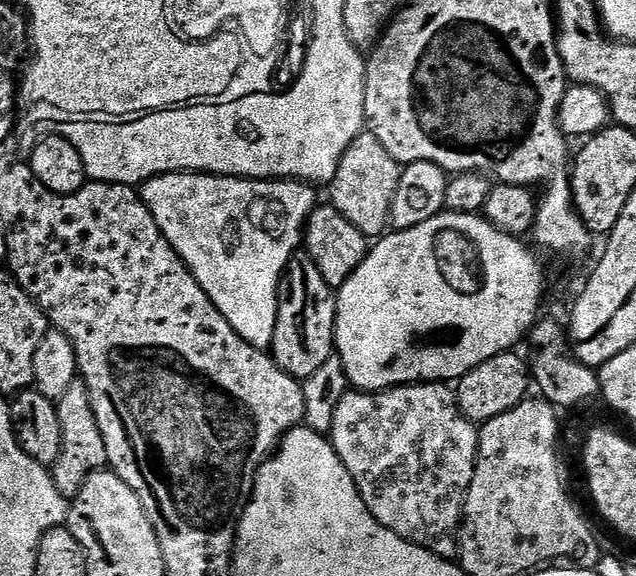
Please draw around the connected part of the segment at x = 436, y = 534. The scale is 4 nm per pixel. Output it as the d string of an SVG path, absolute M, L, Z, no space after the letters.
M445 382L405 384L385 392L346 391L339 406L335 406L331 433L333 449L347 466L347 474L351 474L373 517L399 538L445 560L453 560L459 552L465 495L475 474L480 441L478 425L461 413L456 391Z

